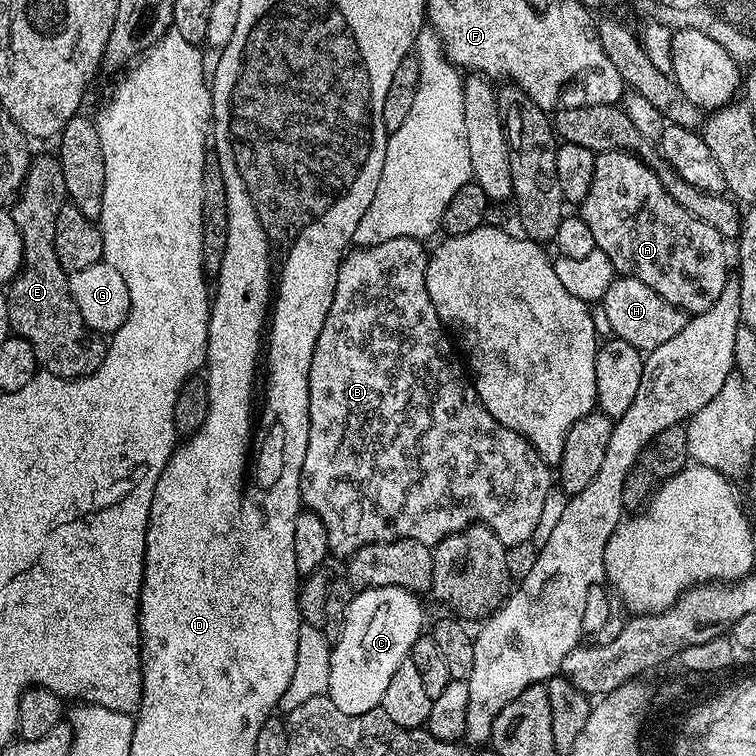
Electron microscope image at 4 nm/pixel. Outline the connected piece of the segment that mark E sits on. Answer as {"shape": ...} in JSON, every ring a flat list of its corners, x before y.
{"shape":[[55,155,40,156,37,160,35,157,29,163,24,183,10,208,22,234,24,261,20,273,7,285,6,295,9,329,34,346,37,365,55,376,75,380,96,371,104,361,106,344,86,326,78,306,72,301,68,292,69,273,62,270,58,250,54,250,54,222,58,210,66,203,67,194,66,178,62,178,62,166]]}

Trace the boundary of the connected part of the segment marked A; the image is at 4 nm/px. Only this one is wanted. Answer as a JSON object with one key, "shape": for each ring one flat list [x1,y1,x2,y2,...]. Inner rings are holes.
{"shape":[[602,152,597,155,594,162,594,182,590,182,590,194,586,194,584,201,578,205,578,215,584,219,586,226,590,226,590,231,594,233,597,249,607,254,619,275,638,278,638,282,650,286,658,295,666,298,666,302,670,302,675,308,681,308,685,314,708,312,710,306,714,306,718,294,722,294,722,290,730,278,730,256,729,253,728,256,724,253,725,237,720,236,718,230,714,230,706,222,694,218,694,214,690,214,684,207,679,206,674,198,670,198,666,186,662,186,662,182,658,182,654,170,648,167,640,157,633,156,631,152]]}

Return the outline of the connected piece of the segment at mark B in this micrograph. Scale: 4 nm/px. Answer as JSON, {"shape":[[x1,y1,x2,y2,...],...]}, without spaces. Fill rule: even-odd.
{"shape":[[390,238,369,248,353,247,340,261,338,282,334,286,334,302,330,302,330,314,326,314,326,322,322,322,322,334,318,334,314,354,310,358,310,442,306,446,306,458,302,462,300,499,307,511,322,518,322,523,326,526,328,551,333,557,347,558,367,544,394,542,402,538,434,546,442,538,479,523,494,530,494,534,506,546,527,545,541,517,546,494,554,487,553,469,544,463,534,446,530,446,530,442,522,434,502,426,488,413,486,406,482,406,476,393,476,385,472,383,465,365,458,359,454,344,452,349,452,344,448,341,449,333,438,318,438,310,434,310,434,302,430,302,430,294,426,290,429,253,426,248,424,252,424,247,421,241,414,238]]}

